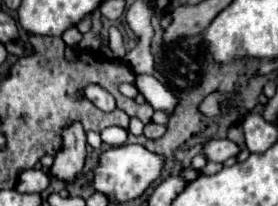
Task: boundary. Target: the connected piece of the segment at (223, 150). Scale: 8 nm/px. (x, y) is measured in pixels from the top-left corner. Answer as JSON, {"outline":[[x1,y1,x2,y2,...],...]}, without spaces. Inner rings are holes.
{"outline":[[210,140,202,150,202,154,208,162,224,162,230,156,236,156,238,152,240,152,240,148,230,140]]}

